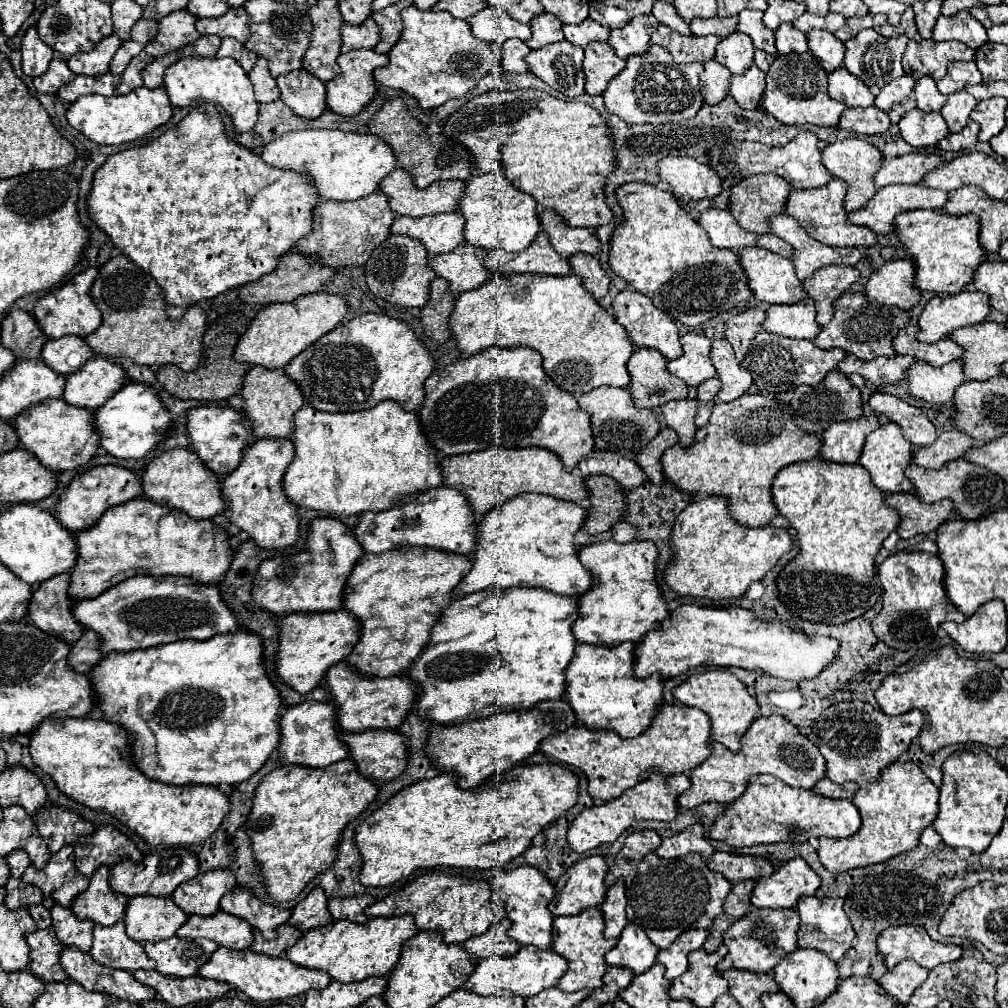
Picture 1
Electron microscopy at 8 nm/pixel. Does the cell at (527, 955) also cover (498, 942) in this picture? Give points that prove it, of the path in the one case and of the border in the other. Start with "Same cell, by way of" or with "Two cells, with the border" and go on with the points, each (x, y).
Two cells, with the border (479, 961), (485, 960), (486, 958), (492, 956), (513, 956), (514, 954), (516, 954), (516, 952), (518, 952), (518, 950), (520, 950), (521, 946)

